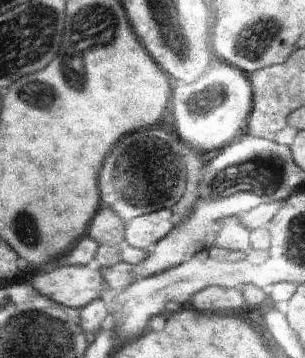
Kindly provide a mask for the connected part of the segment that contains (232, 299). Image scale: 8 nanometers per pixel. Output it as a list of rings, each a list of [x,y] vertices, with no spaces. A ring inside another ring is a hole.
[[[208,286],[195,293],[190,307],[196,311],[238,311],[244,306],[244,296],[239,288]]]

